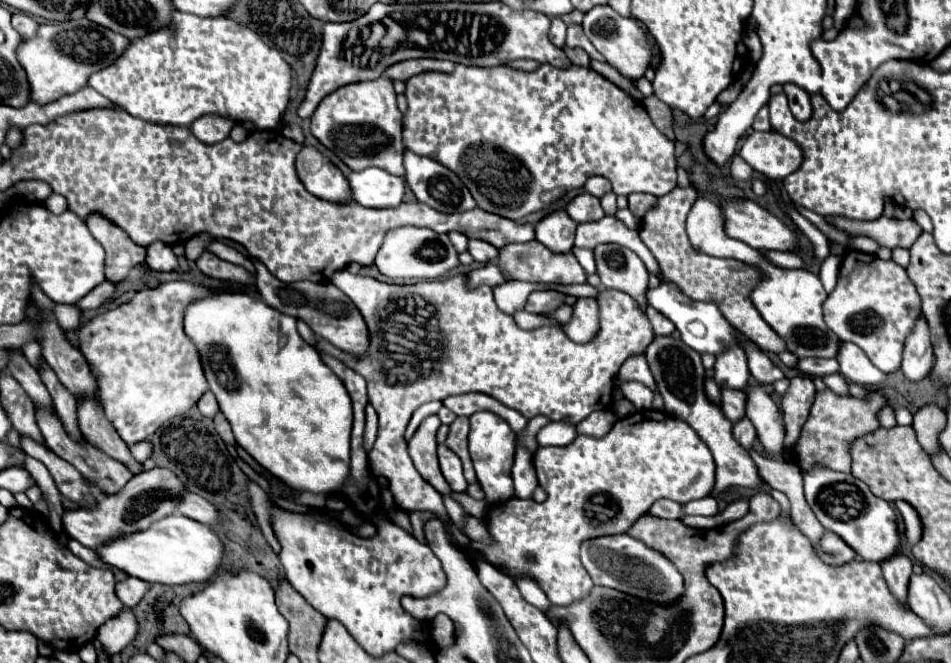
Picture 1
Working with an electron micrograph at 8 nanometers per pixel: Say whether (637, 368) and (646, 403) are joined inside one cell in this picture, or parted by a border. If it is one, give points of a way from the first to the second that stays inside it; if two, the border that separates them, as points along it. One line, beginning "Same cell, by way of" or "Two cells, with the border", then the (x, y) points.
Two cells, with the border (618, 387), (619, 384), (627, 383), (628, 381), (639, 381), (640, 383), (644, 383), (645, 386), (648, 386), (653, 392), (655, 392)

